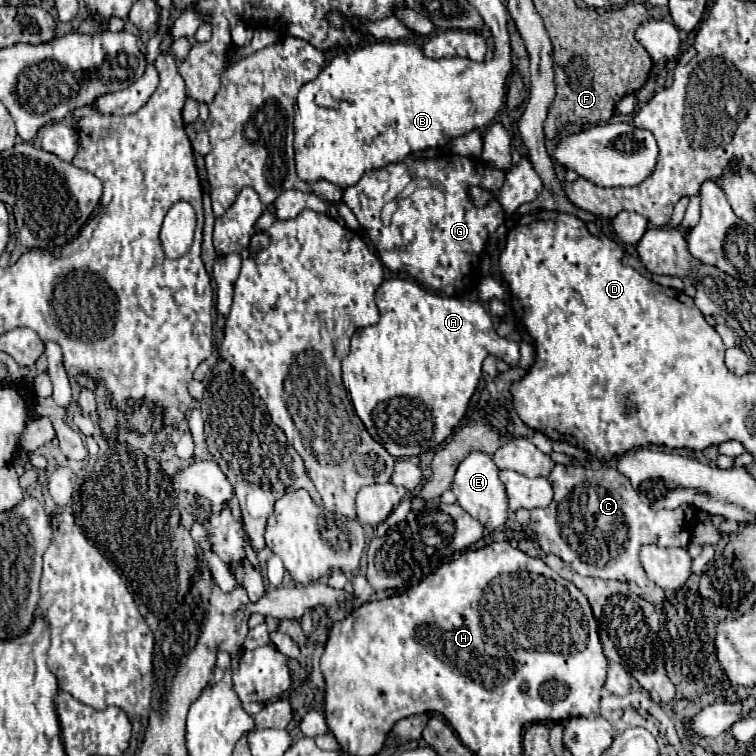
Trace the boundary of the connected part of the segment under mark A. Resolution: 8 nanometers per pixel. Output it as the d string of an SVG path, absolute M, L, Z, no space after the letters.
M403 278L385 280L375 292L375 302L381 320L357 330L353 336L351 352L343 358L343 384L357 416L375 442L385 446L385 450L395 458L419 456L437 448L465 416L481 378L481 362L485 356L493 354L510 366L519 366L519 344L497 336L491 316L481 302L431 294L419 284Z

